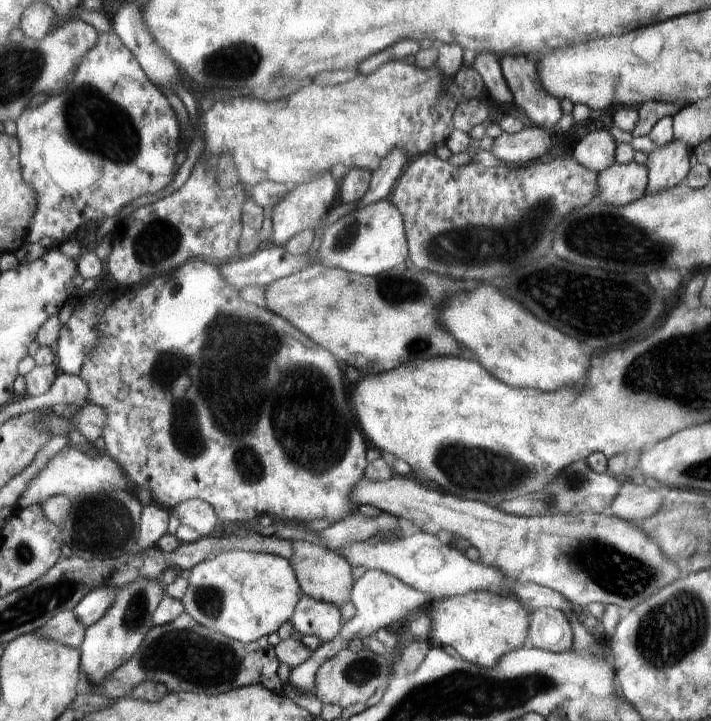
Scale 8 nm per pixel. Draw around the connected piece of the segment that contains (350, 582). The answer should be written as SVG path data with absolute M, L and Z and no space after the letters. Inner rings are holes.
M292 541L294 553L291 565L298 575L302 595L310 598L342 606L351 601L351 590L354 588L355 580L352 577L352 566L342 555L332 549L321 547L306 541Z

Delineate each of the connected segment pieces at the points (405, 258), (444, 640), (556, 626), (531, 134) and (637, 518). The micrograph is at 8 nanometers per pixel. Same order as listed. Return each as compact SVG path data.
M378 201L362 208L353 209L337 222L334 222L332 226L326 227L323 234L322 243L317 253L321 256L320 264L327 267L336 267L359 275L375 277L390 269L404 268L410 261L406 223L403 221L399 207L392 201Z
M472 591L432 602L427 608L435 629L434 640L441 646L453 646L458 656L469 663L489 669L514 649L524 647L528 638L528 612L510 594Z
M552 607L532 612L530 646L555 653L572 650L572 628L566 615Z
M527 126L516 134L502 133L495 138L493 152L508 165L530 164L530 160L541 158L550 150L550 131Z
M628 480L622 484L614 497L611 509L612 516L640 525L660 508L663 502L664 488L649 488Z

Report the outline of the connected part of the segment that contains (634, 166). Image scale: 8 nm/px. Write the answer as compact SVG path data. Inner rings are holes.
M634 160L628 164L615 163L599 172L597 201L604 205L623 207L640 200L649 184L647 166Z

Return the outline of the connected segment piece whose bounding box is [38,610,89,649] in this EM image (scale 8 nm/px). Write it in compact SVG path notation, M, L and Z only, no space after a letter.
M76 610L64 611L55 616L39 633L65 645L82 648L87 637L87 624Z

